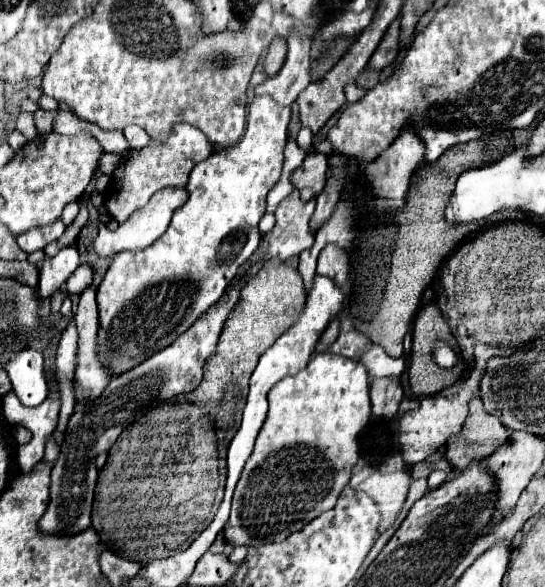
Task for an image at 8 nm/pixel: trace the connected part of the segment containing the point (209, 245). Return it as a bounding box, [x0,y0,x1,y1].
[97,95,289,375]

